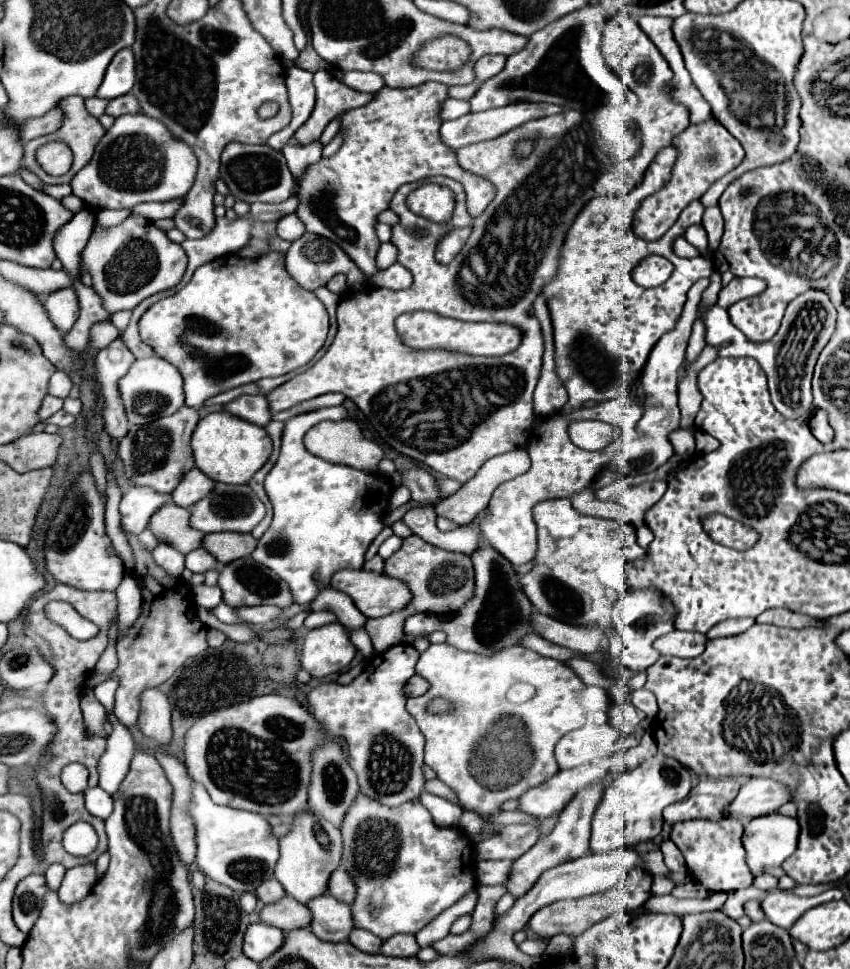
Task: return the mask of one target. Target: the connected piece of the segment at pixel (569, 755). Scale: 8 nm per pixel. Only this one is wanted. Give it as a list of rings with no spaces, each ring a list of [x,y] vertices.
[[[611,724],[603,726],[583,726],[565,734],[555,746],[555,758],[561,770],[569,770],[581,764],[587,764],[595,758],[607,756],[613,752],[613,744],[619,740],[619,730]]]

